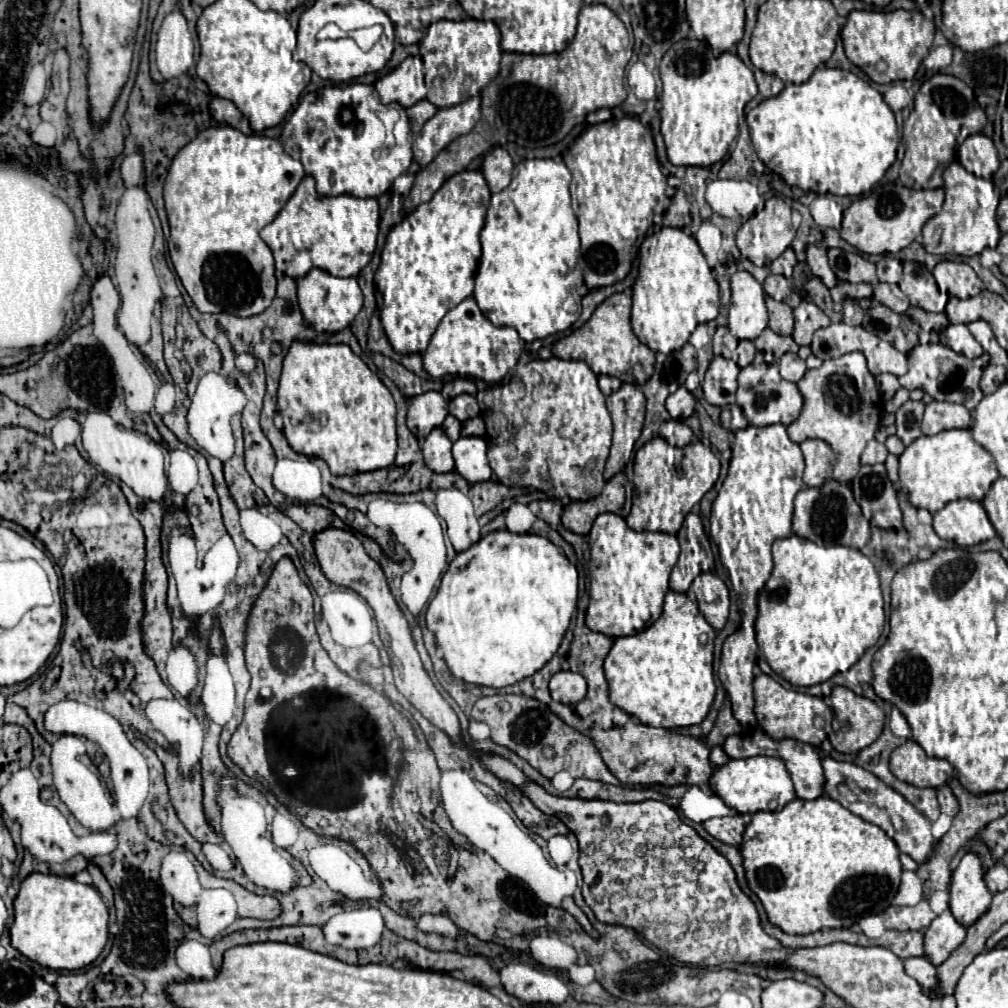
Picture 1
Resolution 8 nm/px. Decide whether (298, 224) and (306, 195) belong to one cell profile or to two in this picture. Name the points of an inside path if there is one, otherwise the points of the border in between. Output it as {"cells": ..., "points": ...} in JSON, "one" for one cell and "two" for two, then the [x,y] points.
{"cells":"one","points":[[314,223]]}

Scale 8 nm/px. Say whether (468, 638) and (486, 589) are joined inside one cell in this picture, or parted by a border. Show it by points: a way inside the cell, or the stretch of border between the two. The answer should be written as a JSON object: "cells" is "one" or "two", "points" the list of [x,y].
{"cells":"one","points":[[482,603]]}

